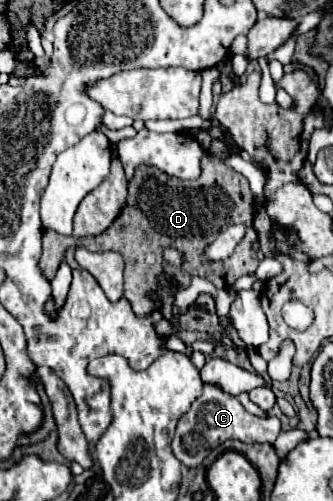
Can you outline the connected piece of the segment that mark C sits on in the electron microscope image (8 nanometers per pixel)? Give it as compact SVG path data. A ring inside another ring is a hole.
M213 383L203 385L203 393L191 403L191 409L179 419L175 437L173 437L173 453L185 467L197 467L207 457L209 449L237 439L243 443L273 443L279 435L281 423L277 417L257 417L245 411L235 395L225 393L221 387Z

